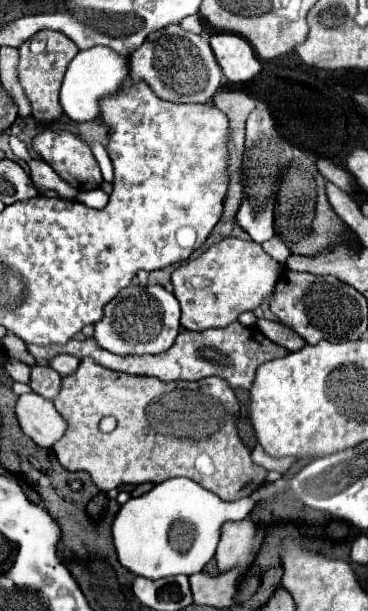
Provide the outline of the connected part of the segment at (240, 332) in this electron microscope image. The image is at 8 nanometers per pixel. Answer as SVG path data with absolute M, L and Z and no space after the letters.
M233 322L227 328L215 328L215 330L203 330L203 332L189 332L183 330L179 332L173 348L157 354L157 356L121 356L103 350L101 346L95 344L95 338L85 338L85 340L69 340L63 346L35 346L27 344L29 354L35 360L51 360L53 356L59 354L71 354L79 360L83 358L93 358L97 364L109 370L125 372L125 374L145 374L145 376L155 376L163 382L175 382L175 380L201 380L205 376L223 376L231 388L245 388L249 390L255 378L255 370L273 358L281 358L287 354L285 348L273 344L263 336L261 330L241 326L239 322Z

